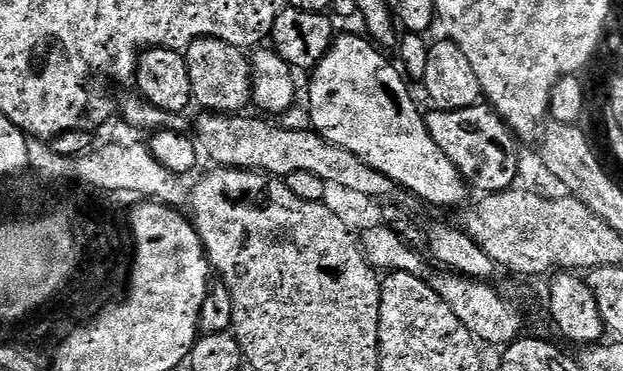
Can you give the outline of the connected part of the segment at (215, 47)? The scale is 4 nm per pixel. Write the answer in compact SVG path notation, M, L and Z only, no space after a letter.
M200 38L193 41L185 50L188 68L194 78L193 96L201 102L202 109L210 113L223 113L233 116L240 113L254 99L252 65L240 47L227 44L218 38Z

